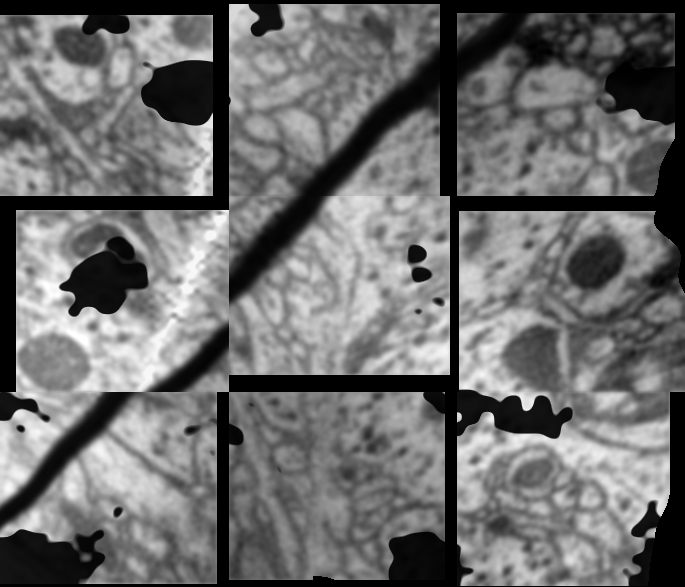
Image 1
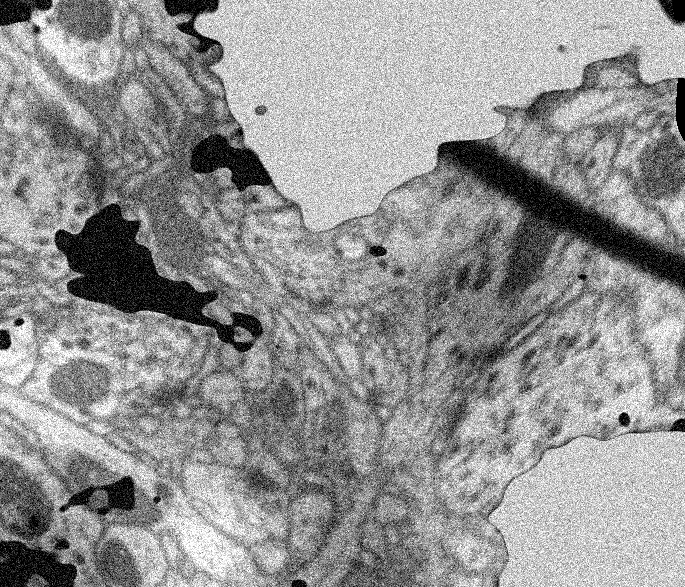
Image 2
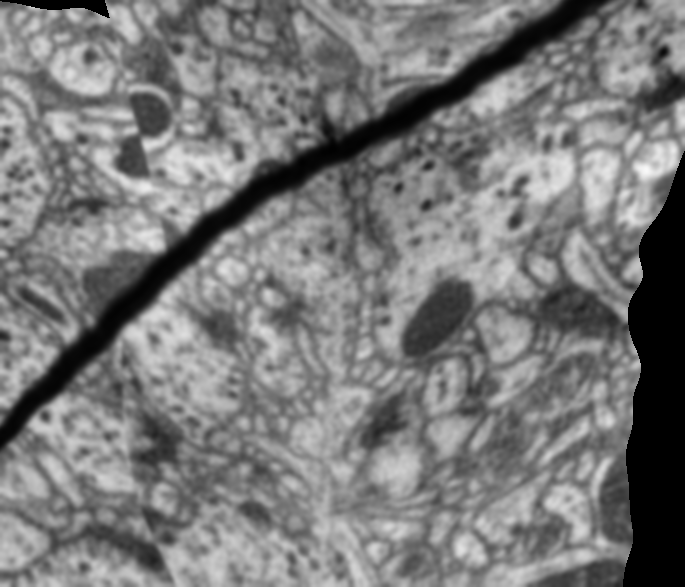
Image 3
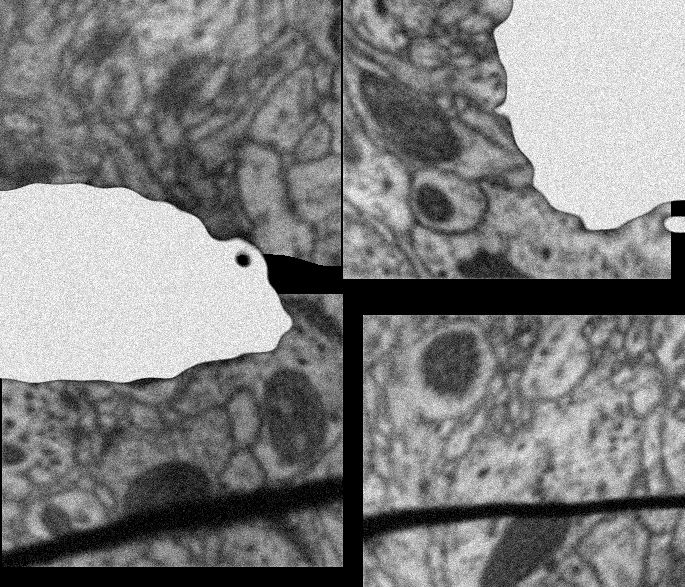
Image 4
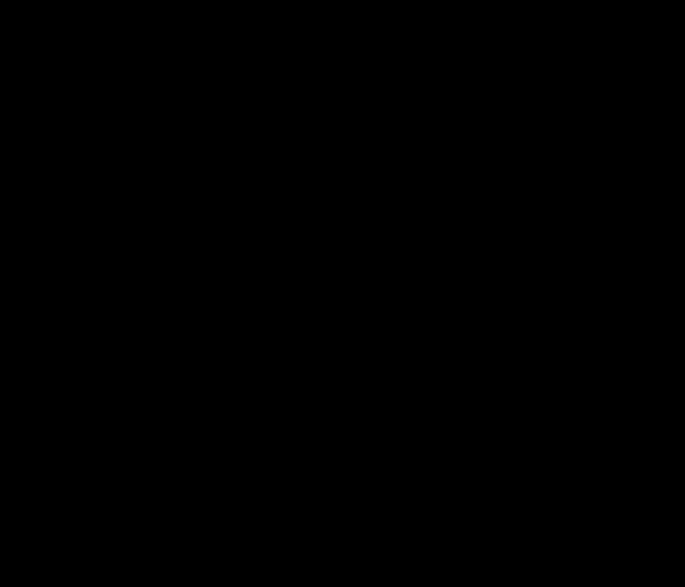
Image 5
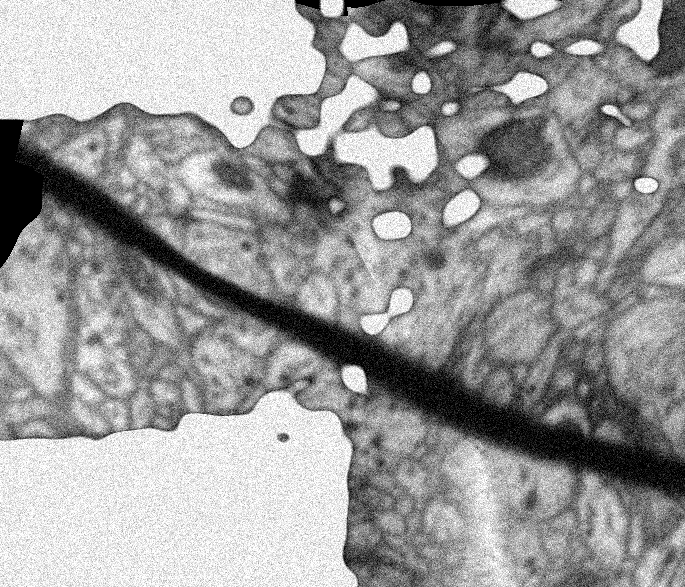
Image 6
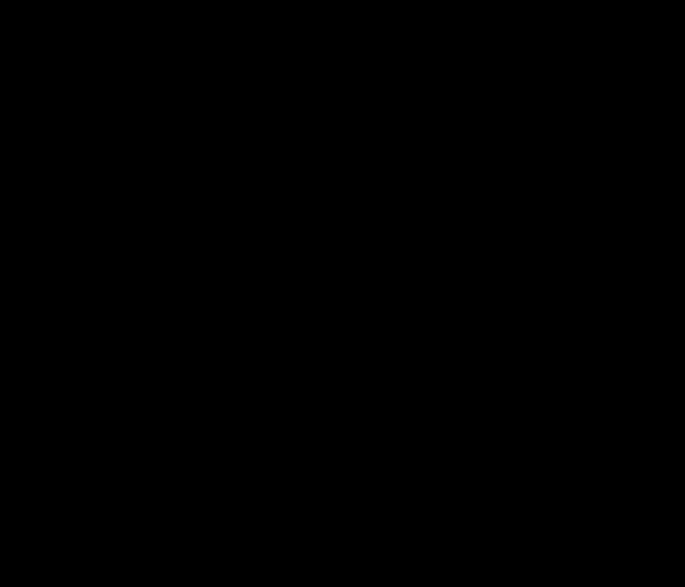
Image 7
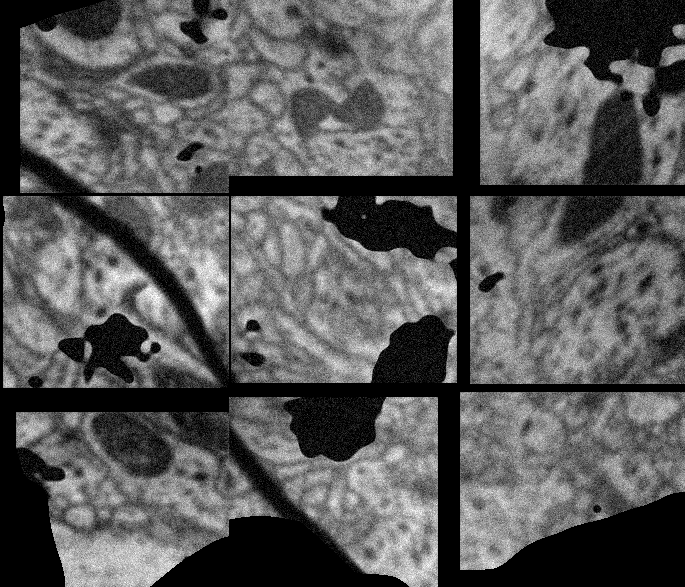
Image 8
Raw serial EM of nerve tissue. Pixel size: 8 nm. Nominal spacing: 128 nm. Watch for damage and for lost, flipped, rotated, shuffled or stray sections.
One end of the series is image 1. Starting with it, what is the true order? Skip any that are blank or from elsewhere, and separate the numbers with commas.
1, 2, 8, 4, 3, 6

